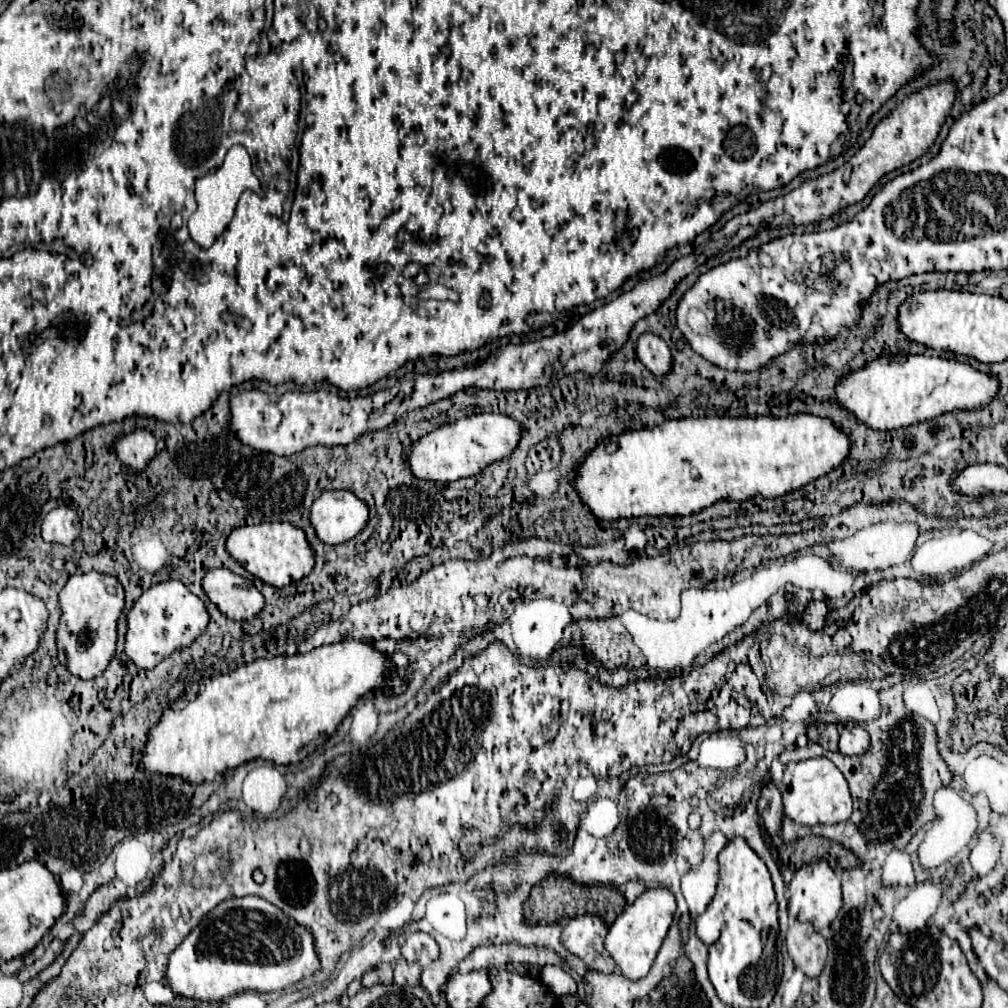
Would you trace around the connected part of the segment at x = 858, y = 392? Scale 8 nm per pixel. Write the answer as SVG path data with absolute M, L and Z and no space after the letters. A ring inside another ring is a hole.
M885 356L869 362L863 370L847 376L835 394L843 408L851 410L863 424L873 430L893 430L919 424L953 410L979 410L999 392L999 380L993 374L979 372L959 360L941 356Z

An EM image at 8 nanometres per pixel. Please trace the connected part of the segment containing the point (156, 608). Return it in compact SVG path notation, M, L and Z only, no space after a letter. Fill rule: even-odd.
M179 580L159 582L145 590L127 614L127 636L125 652L141 670L155 668L163 658L177 650L183 650L199 638L209 624L209 612L205 602L191 594L189 588Z

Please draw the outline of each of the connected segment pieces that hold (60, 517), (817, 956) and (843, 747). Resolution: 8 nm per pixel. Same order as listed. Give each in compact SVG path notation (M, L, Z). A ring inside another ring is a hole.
M57 506L53 508L43 524L41 524L41 536L45 542L59 542L59 544L71 544L81 534L81 522L77 512L69 506ZM73 518L73 520L67 520Z
M795 922L787 932L787 950L795 968L803 970L807 978L817 978L825 966L827 942L821 934L813 930L811 924Z
M847 722L841 728L841 740L839 740L839 750L841 754L855 756L861 754L869 748L869 734L861 724Z

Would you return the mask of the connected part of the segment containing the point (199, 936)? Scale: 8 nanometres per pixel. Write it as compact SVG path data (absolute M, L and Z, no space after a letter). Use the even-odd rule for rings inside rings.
M231 898L213 908L171 954L167 984L185 998L225 1000L237 992L273 992L301 982L321 970L309 928L259 898Z

